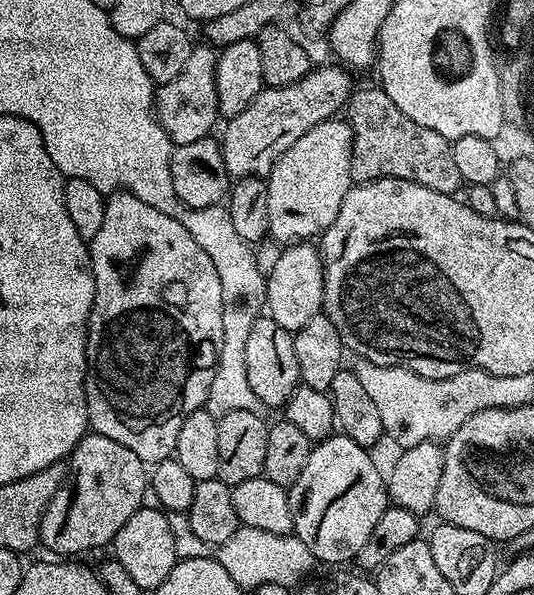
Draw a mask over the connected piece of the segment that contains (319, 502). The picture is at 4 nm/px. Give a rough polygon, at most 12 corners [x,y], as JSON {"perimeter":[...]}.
{"perimeter":[[318,441],[287,491],[318,562],[352,562],[391,505],[366,446]]}

